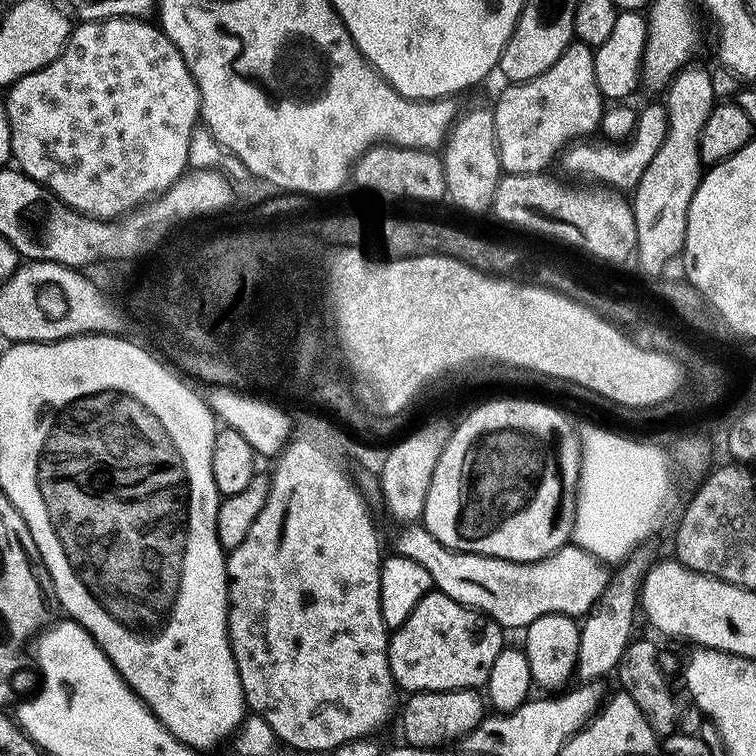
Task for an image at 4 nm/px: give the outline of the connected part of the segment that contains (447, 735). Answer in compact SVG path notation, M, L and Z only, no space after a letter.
M471 688L446 690L445 692L414 692L407 697L404 713L400 716L403 738L409 745L418 748L439 749L459 741L472 732L486 715L486 700L479 691Z

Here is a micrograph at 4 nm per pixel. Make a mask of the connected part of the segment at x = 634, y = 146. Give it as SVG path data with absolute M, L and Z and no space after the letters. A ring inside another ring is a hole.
M663 103L648 104L639 109L636 117L636 129L632 131L630 139L624 142L600 142L604 144L588 144L592 142L576 142L565 147L559 153L558 165L564 172L572 176L593 176L593 181L613 190L635 189L636 183L642 178L642 170L650 166L650 158L662 146L662 138L666 136L668 125L668 110ZM628 144L628 145L624 145Z

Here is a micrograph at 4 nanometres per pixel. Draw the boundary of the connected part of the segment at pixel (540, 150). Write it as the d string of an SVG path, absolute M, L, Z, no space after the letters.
M573 42L538 78L520 84L509 83L508 89L494 103L496 145L500 167L508 174L543 173L548 163L557 159L565 146L588 138L600 126L602 97L594 78L595 51L589 44Z

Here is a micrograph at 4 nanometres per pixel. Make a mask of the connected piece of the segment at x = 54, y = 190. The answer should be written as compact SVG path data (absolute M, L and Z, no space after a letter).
M128 16L77 23L72 29L72 35L68 37L67 44L64 45L64 53L61 56L54 58L54 62L50 62L42 70L26 74L7 89L8 97L3 103L12 131L12 160L25 176L47 188L49 193L67 208L72 208L82 215L94 216L100 220L120 217L167 191L176 180L185 175L184 170L189 167L187 155L190 151L191 134L201 119L200 91L174 42L170 42L170 38L155 23L148 23L152 22L147 19L132 20Z

